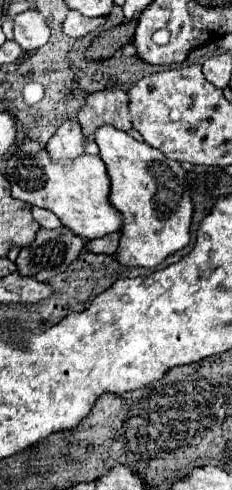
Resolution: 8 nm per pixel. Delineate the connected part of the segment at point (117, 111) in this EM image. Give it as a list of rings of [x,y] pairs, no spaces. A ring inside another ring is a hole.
[[[119,86],[93,92],[87,96],[77,118],[87,138],[93,138],[95,130],[105,122],[115,122],[115,128],[129,132],[131,118],[129,118],[127,94]]]

